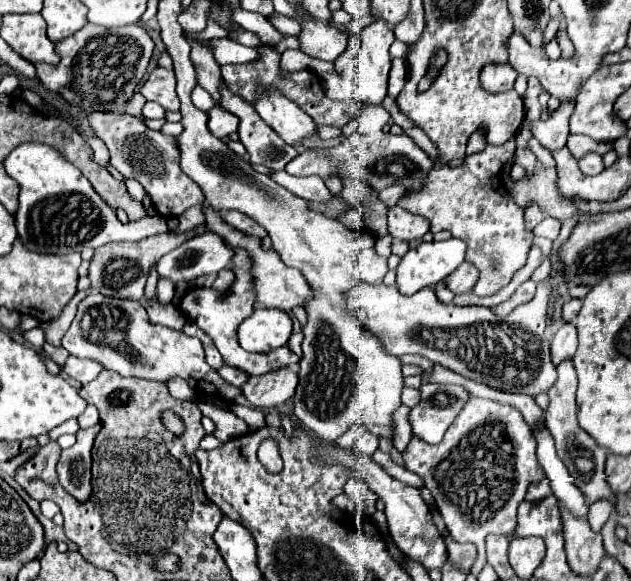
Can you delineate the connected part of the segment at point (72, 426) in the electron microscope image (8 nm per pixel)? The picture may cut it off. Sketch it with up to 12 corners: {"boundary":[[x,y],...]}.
{"boundary":[[69,419],[63,425],[49,431],[49,439],[57,441],[65,433],[79,431],[77,419]]}

